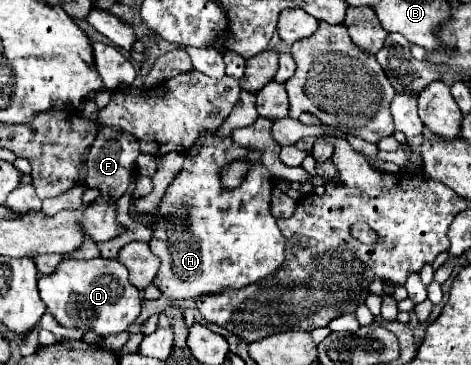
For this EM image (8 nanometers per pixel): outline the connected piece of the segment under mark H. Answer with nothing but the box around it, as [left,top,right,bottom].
[150,134,286,300]

